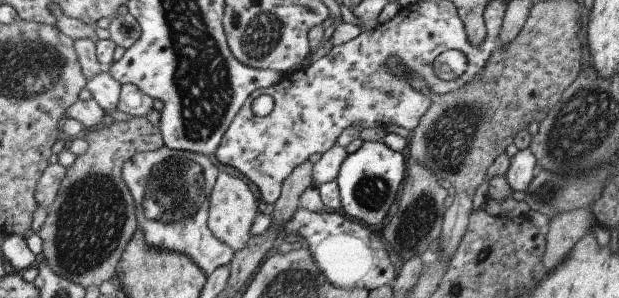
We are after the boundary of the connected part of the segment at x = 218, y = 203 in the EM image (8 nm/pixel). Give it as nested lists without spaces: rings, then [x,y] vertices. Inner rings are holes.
[[[220,172],[212,185],[208,200],[207,227],[210,234],[213,234],[218,242],[226,244],[232,252],[238,252],[252,237],[249,234],[249,228],[258,210],[252,192],[246,188],[246,184],[240,178],[228,172]]]

